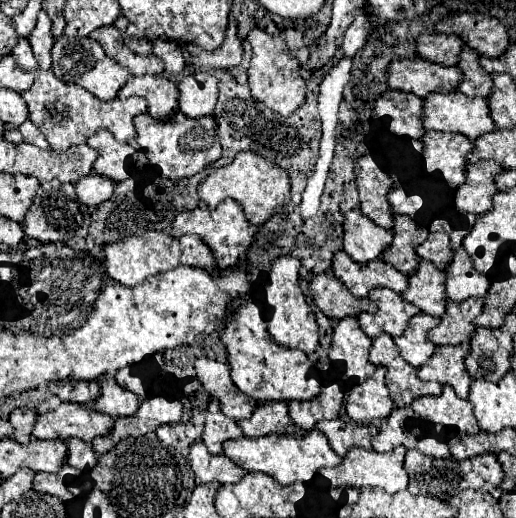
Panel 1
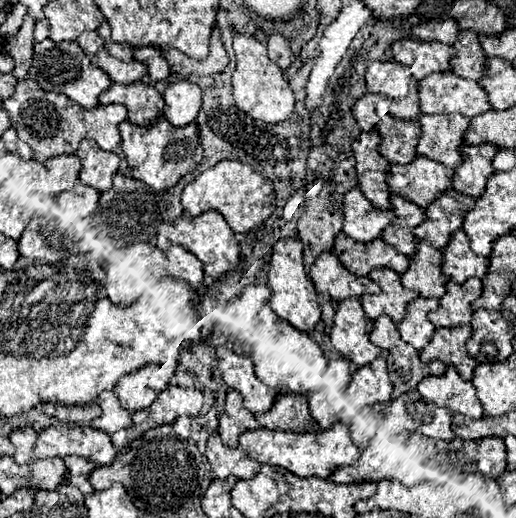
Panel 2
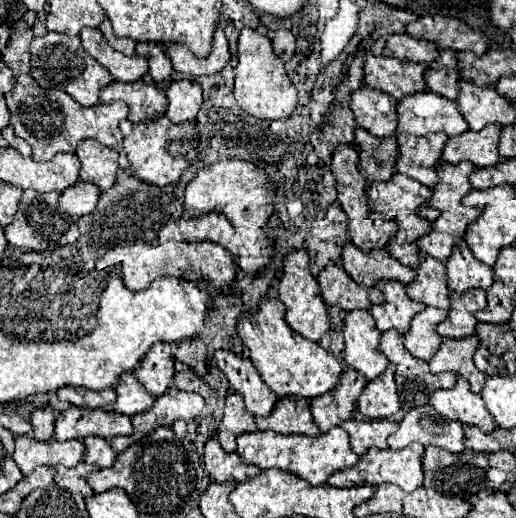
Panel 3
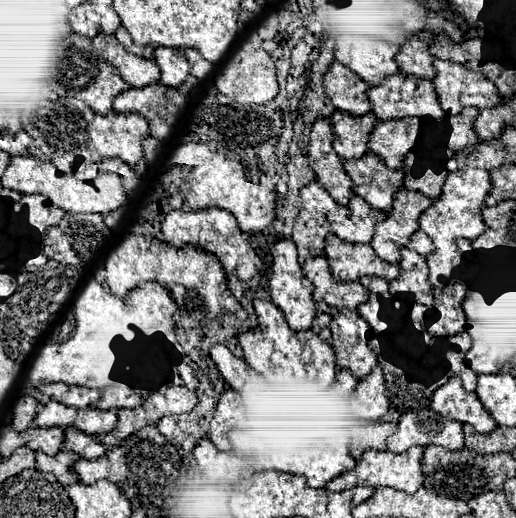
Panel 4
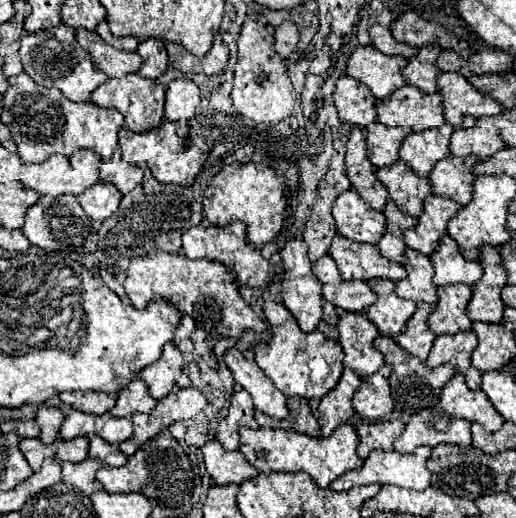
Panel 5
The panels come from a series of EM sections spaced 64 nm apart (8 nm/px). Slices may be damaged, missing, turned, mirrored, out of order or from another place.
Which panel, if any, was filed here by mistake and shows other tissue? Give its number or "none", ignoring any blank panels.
none

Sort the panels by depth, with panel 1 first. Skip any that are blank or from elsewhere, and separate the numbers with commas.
1, 2, 3, 4, 5

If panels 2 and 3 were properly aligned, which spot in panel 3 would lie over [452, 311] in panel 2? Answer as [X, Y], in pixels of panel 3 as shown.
[462, 325]

